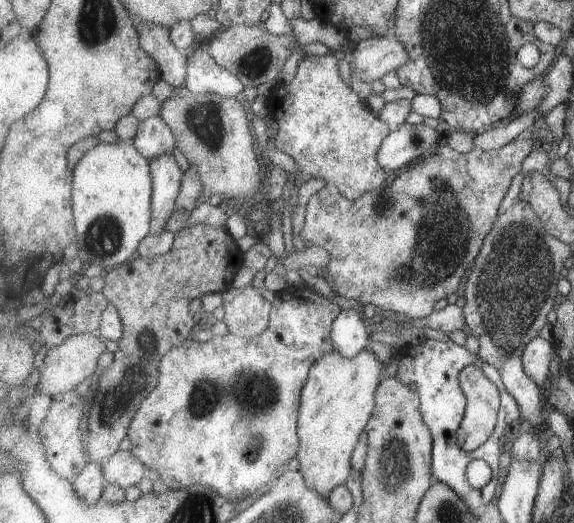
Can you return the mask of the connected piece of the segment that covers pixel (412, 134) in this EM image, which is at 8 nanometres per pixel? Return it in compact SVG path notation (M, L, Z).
M422 123L403 124L392 131L379 148L380 167L383 167L387 173L405 169L413 159L419 159L433 145L445 141L439 139L439 134L446 134L446 130L442 133Z

